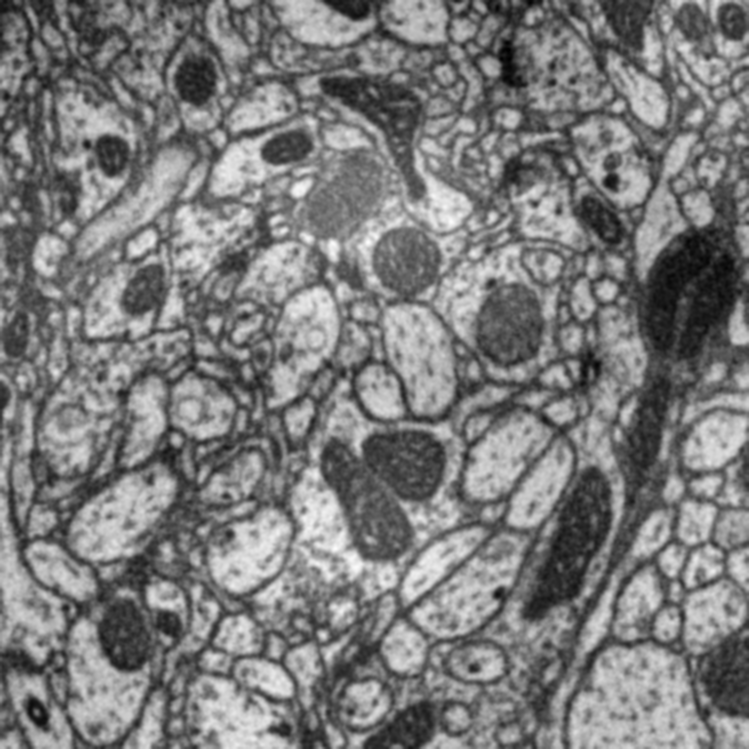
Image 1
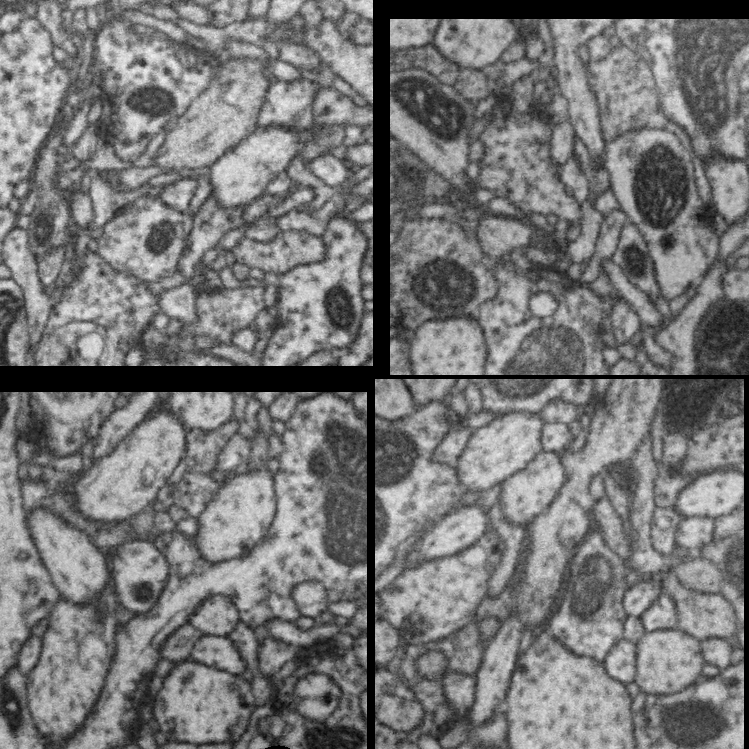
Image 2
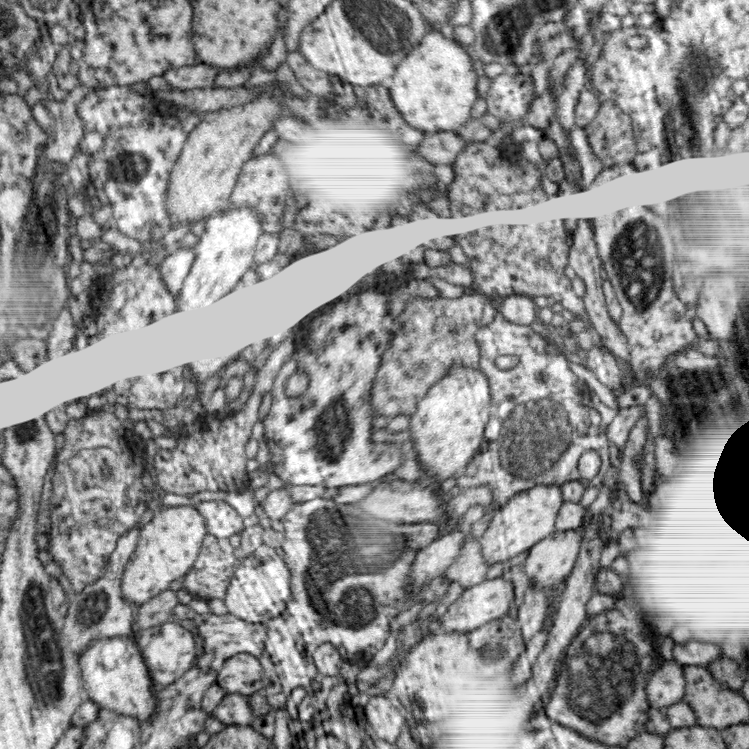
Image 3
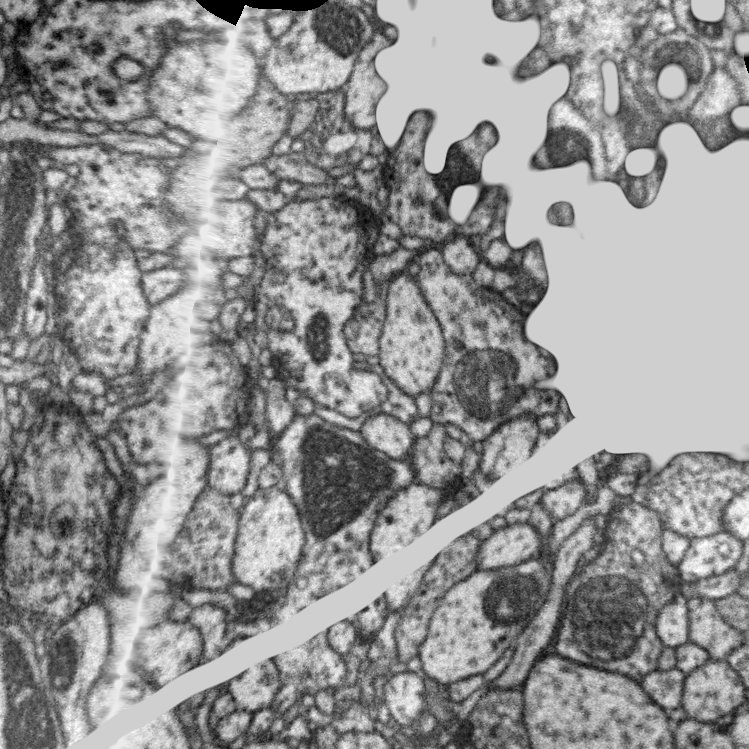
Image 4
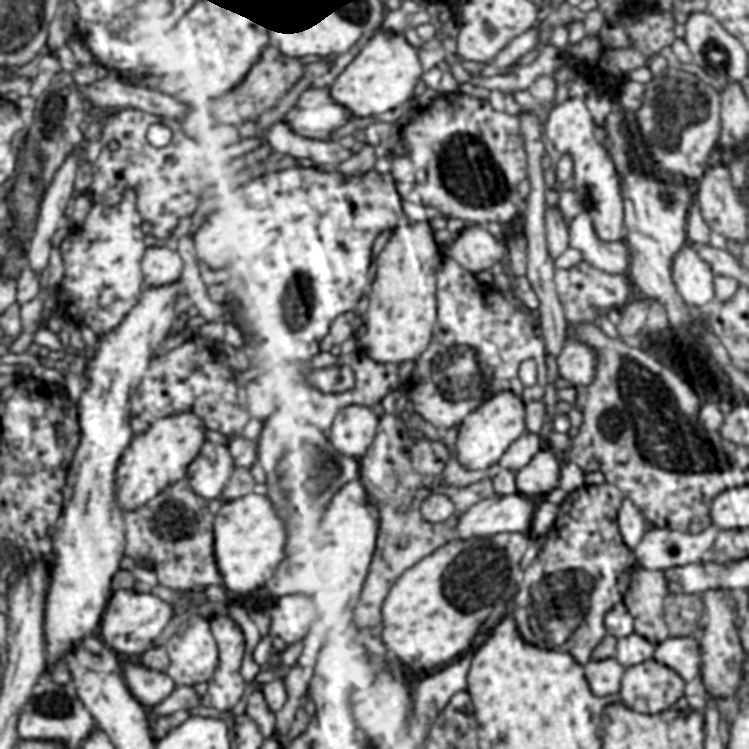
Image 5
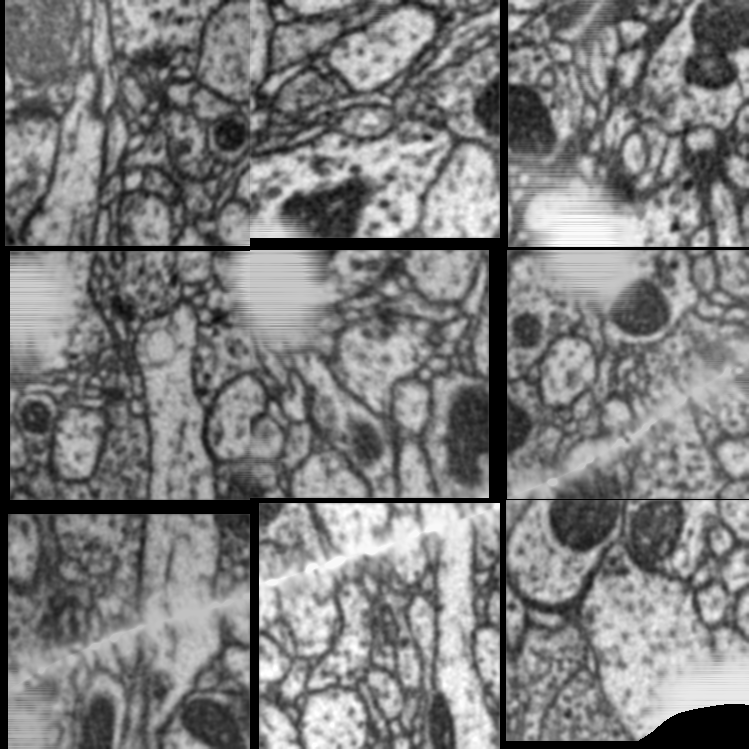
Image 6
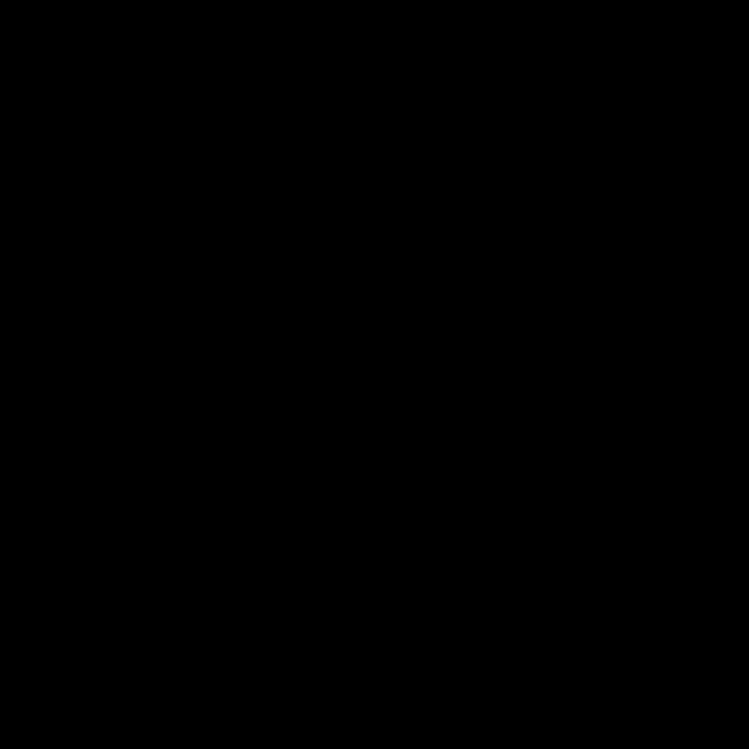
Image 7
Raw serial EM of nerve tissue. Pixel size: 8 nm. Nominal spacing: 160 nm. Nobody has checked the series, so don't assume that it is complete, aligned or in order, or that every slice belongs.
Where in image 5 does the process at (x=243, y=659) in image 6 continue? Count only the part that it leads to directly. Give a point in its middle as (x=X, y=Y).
(x=150, y=688)

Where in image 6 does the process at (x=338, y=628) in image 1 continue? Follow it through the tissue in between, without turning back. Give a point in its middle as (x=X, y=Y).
(x=410, y=559)

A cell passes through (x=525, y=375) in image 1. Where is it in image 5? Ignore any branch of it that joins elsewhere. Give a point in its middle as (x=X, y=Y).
(x=479, y=339)

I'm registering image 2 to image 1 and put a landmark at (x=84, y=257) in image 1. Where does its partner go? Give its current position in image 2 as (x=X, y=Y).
(x=106, y=195)

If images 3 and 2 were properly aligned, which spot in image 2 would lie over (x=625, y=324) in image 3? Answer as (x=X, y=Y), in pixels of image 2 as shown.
(x=645, y=239)

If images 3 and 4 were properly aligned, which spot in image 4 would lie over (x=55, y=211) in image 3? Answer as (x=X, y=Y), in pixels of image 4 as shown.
(x=17, y=230)

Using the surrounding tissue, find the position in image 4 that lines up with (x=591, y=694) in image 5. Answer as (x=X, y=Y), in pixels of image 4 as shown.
(x=660, y=702)

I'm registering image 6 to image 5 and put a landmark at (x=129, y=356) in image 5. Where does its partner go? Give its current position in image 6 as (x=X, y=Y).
(x=179, y=347)

